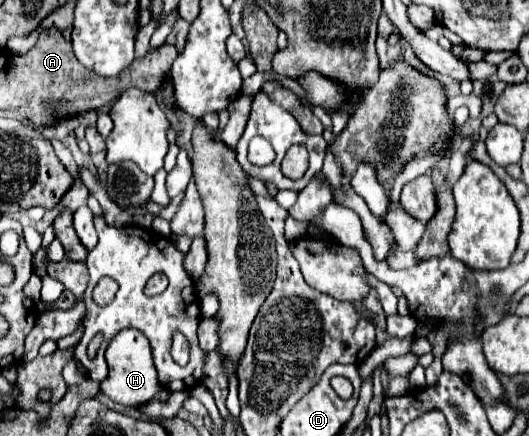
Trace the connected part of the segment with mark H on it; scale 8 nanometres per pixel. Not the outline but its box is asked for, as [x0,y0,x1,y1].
[99,328,161,408]

